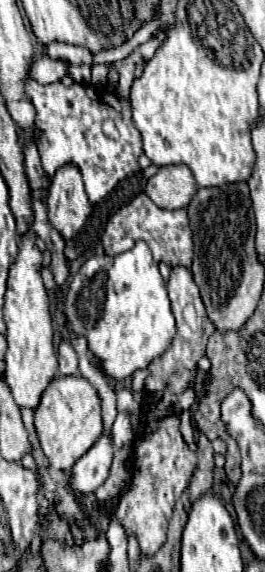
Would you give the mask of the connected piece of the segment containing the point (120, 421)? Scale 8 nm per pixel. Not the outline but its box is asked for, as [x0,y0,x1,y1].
[112,412,134,446]

